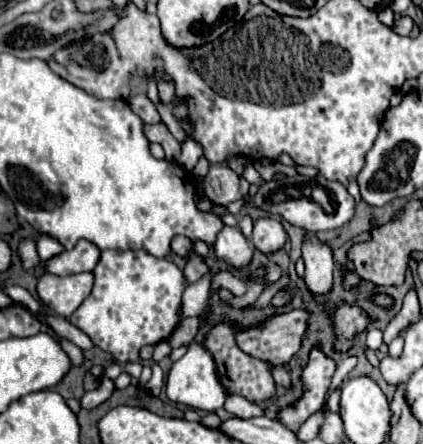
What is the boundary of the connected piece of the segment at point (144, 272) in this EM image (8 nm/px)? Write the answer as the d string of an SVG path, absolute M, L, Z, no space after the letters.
M103 250L93 276L95 284L91 294L73 312L69 322L83 330L117 362L137 362L143 346L169 340L173 330L181 324L181 296L187 288L187 278L175 262L155 258L147 250Z

